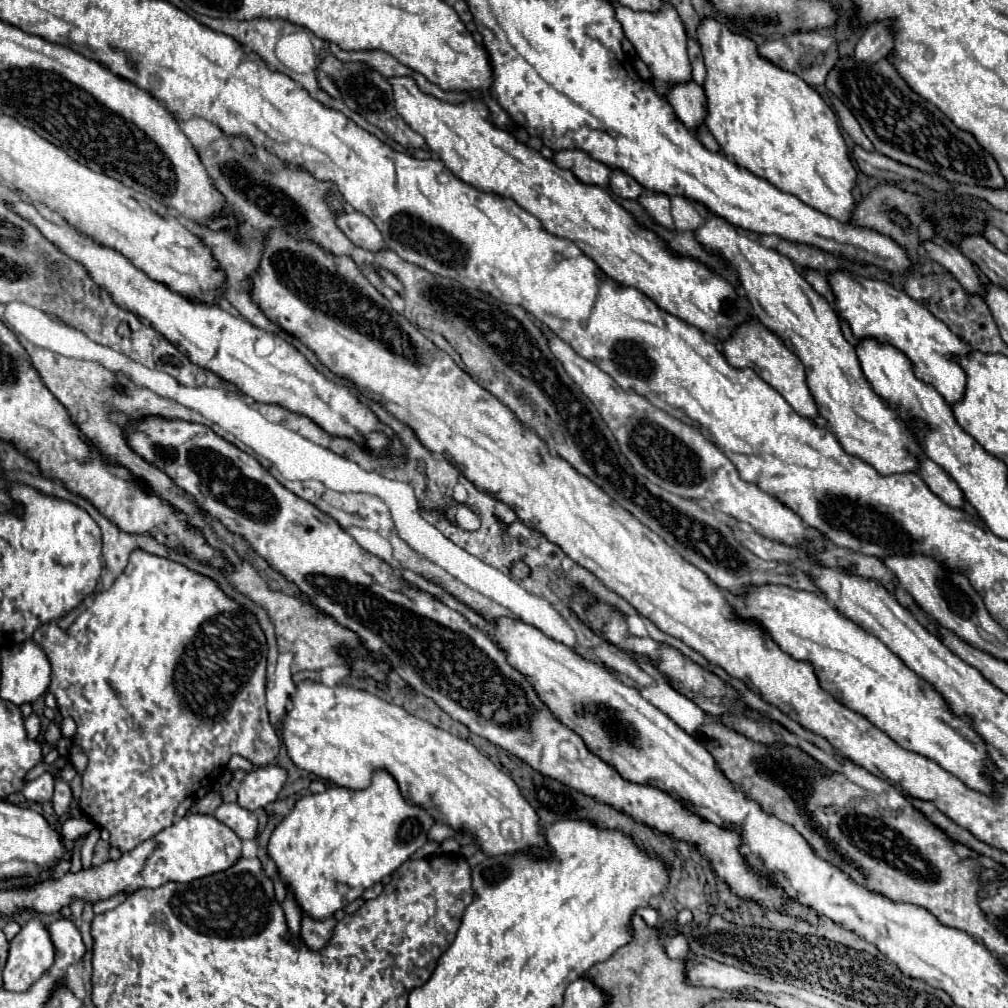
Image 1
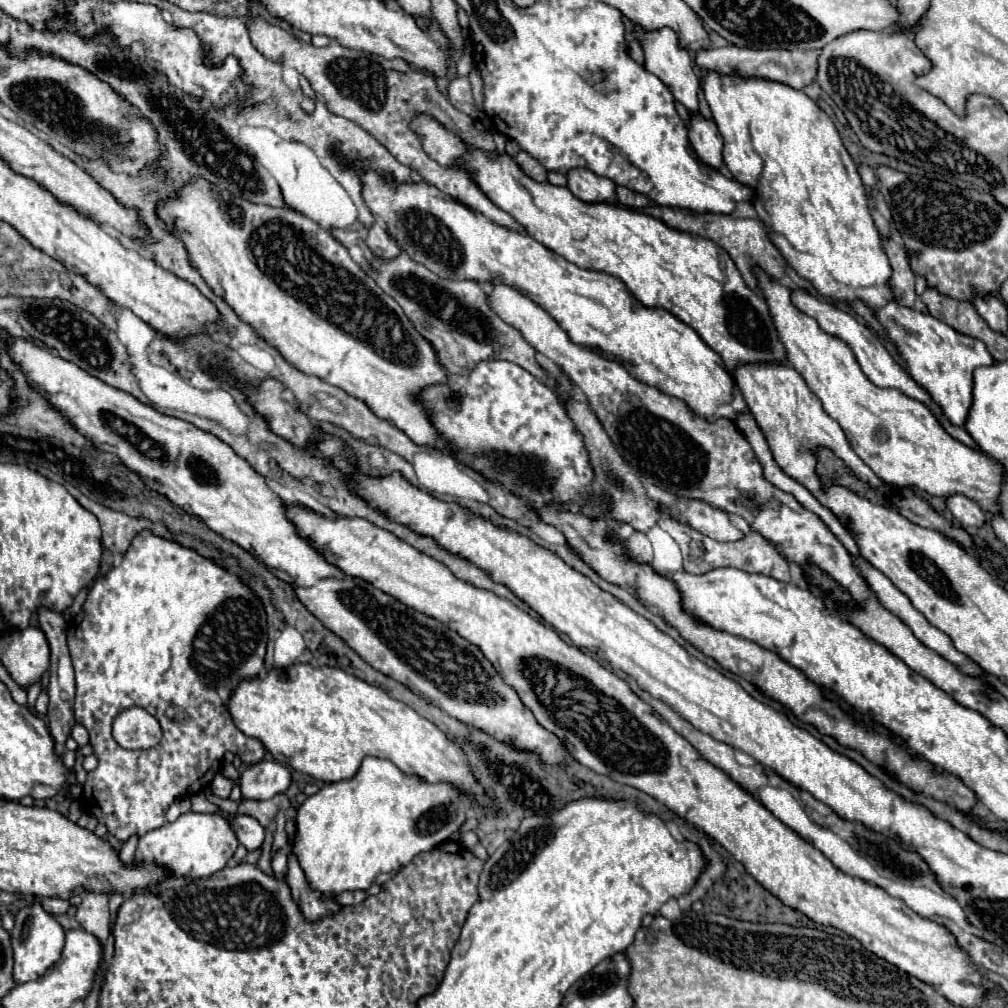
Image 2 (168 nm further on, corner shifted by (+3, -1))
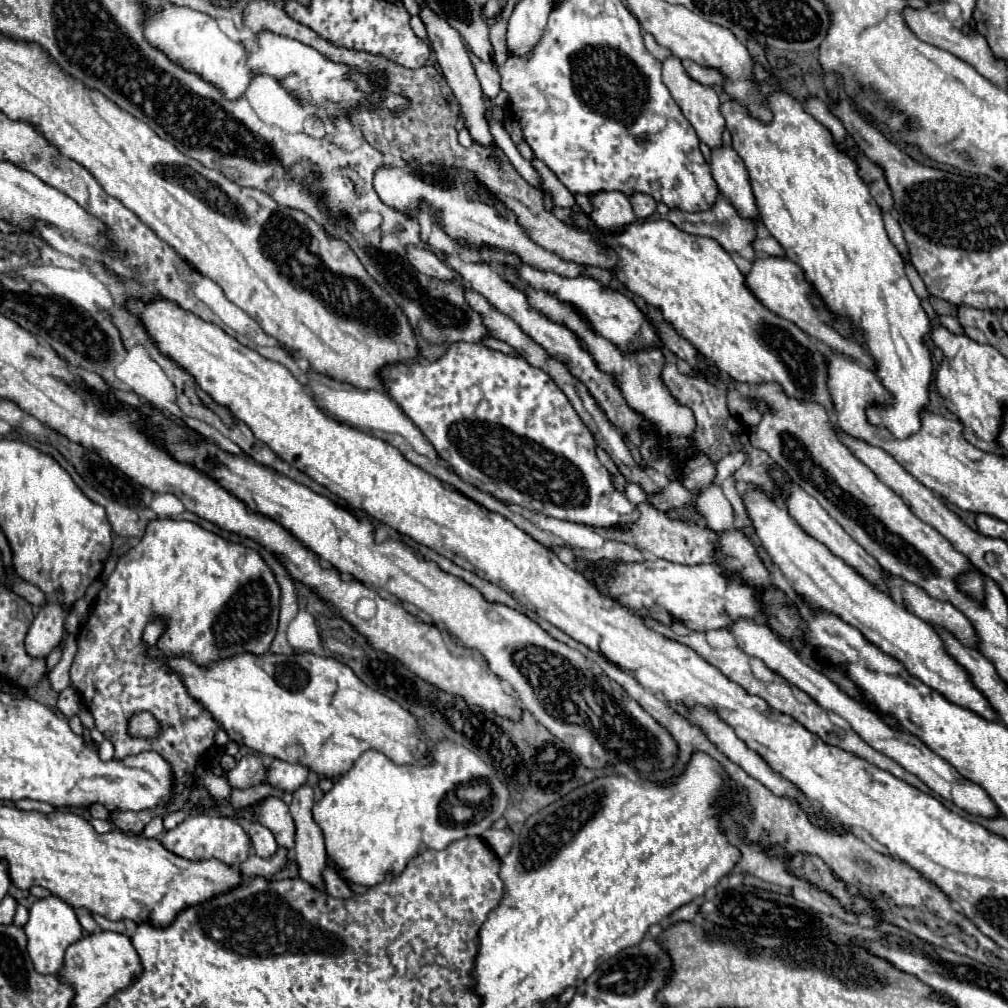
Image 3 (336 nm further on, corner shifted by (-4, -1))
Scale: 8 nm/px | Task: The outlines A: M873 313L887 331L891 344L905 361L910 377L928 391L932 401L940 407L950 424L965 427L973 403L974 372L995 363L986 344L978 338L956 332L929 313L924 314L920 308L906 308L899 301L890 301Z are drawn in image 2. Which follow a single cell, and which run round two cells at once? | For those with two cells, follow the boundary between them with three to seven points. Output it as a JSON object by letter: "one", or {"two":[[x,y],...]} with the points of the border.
{"A":"one"}

